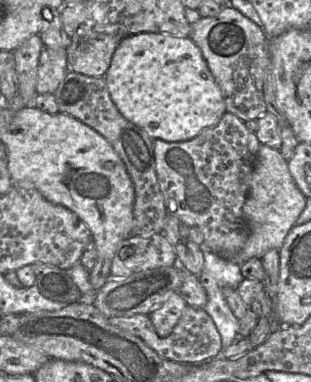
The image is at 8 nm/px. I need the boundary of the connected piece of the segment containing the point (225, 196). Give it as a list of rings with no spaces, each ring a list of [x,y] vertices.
[[[225,112],[221,117],[220,121],[211,127],[204,129],[197,136],[186,141],[168,142],[161,139],[154,140],[154,152],[155,152],[155,164],[156,164],[156,175],[159,183],[160,190],[162,192],[165,206],[168,214],[178,217],[189,227],[197,227],[201,230],[204,236],[204,242],[201,247],[208,248],[215,254],[226,258],[236,256],[236,254],[243,248],[248,239],[248,227],[243,218],[243,205],[247,198],[247,194],[250,186],[250,179],[255,166],[257,153],[260,147],[260,142],[257,135],[250,131],[246,126],[245,122],[238,118],[231,112]]]

